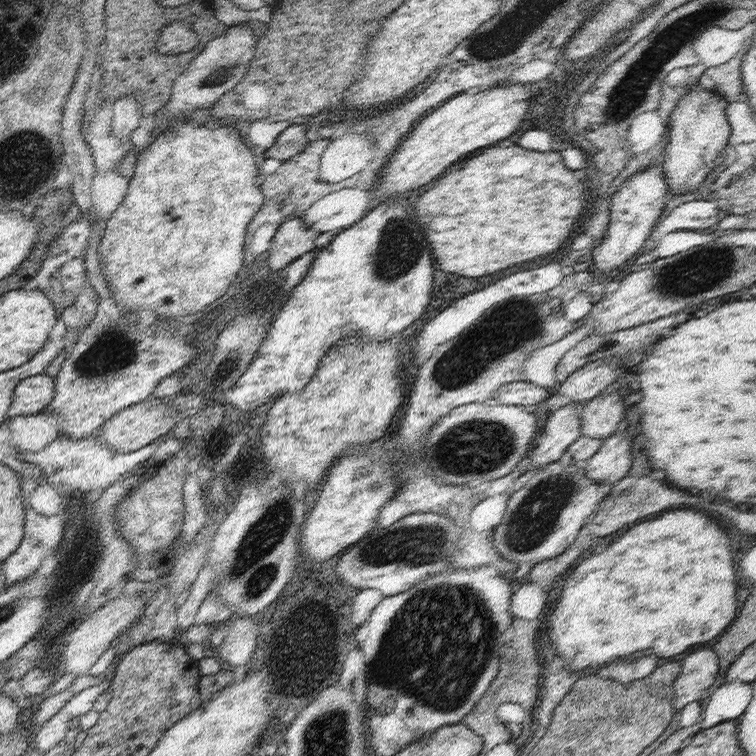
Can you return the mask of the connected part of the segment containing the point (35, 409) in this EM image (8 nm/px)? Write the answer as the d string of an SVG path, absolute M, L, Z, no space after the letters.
M43 373L22 380L14 390L7 418L40 413L55 395L55 378Z

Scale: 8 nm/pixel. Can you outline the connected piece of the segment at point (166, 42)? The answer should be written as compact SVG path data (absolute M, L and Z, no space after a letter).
M173 21L161 30L161 35L157 42L157 51L166 55L179 55L190 52L197 45L198 40L197 34L192 29L192 24L184 25L181 21Z

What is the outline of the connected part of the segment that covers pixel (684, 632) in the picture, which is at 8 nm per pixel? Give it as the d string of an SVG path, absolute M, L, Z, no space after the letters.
M692 510L666 512L654 520L646 520L646 522L636 524L620 540L612 542L612 546L606 552L594 554L590 560L584 560L582 564L578 564L574 568L574 572L568 576L568 580L564 580L562 590L559 592L560 600L556 602L551 613L545 619L548 623L549 641L556 650L556 654L562 656L566 665L574 670L602 667L602 664L609 665L610 662L618 661L618 658L634 660L636 656L646 656L646 654L670 658L670 656L682 654L692 646L704 644L704 642L716 638L730 626L730 623L736 618L736 590L738 590L738 586L734 582L736 582L736 570L734 570L734 562L732 562L732 554L730 554L730 540L726 536L726 532L716 522L708 520L700 512L692 512Z

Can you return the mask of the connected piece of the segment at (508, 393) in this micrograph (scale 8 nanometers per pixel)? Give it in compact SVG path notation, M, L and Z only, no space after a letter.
M520 380L502 386L496 392L494 401L533 408L536 403L547 400L548 397L549 388Z

